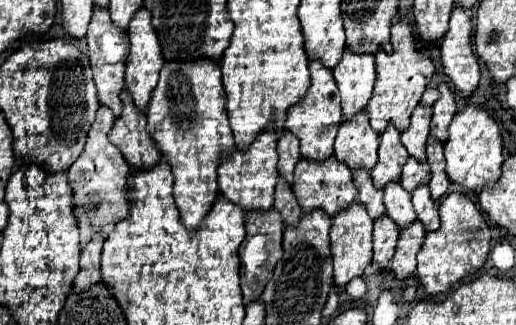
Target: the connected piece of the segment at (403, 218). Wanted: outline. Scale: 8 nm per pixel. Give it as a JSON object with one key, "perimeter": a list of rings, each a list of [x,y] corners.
{"perimeter":[[[389,182],[385,184],[385,208],[389,218],[399,226],[407,226],[417,218],[413,206],[411,206],[411,194],[399,184],[399,182]]]}

